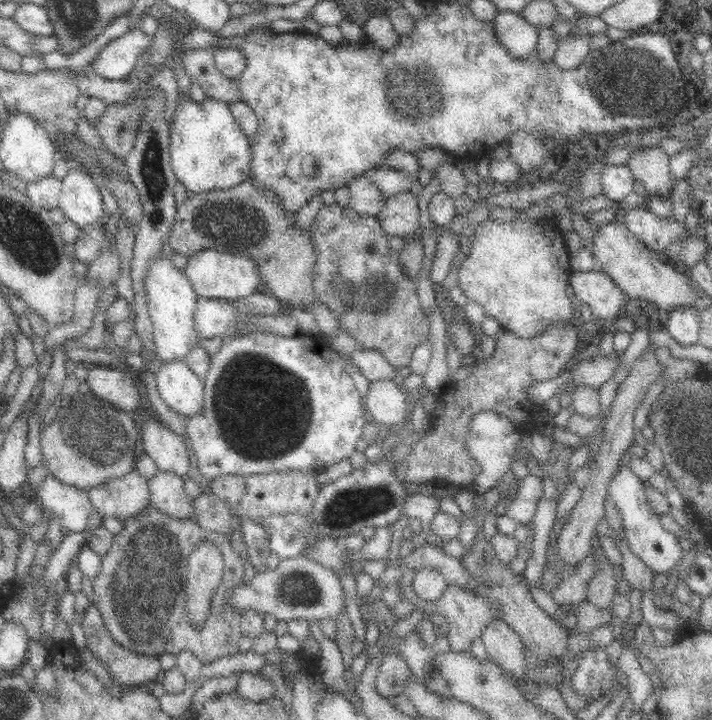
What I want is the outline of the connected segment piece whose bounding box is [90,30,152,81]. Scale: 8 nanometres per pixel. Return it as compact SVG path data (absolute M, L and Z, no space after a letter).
M141 30L125 33L117 40L108 42L94 56L90 64L92 70L106 80L122 80L132 70L139 55L145 48L151 47L152 40L142 34Z

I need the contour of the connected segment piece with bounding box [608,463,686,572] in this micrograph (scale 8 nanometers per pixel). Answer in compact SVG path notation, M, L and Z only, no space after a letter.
M620 464L618 472L608 484L608 498L616 507L623 521L623 532L629 548L638 555L644 563L650 565L654 572L664 572L672 568L680 559L686 549L680 547L679 537L669 534L662 528L659 518L652 511L645 496L645 486L639 477L632 471L631 464Z

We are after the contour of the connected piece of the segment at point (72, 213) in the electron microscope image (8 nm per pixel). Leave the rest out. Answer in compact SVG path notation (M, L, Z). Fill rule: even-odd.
M73 166L61 179L61 191L57 208L62 210L66 219L75 222L81 229L86 228L89 224L98 223L106 214L102 202L102 193L96 180L86 171Z

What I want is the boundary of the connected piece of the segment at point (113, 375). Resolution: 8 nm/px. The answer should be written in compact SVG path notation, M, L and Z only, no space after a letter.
M95 366L88 370L86 379L89 390L119 410L132 410L138 406L138 391L134 374L128 370Z

